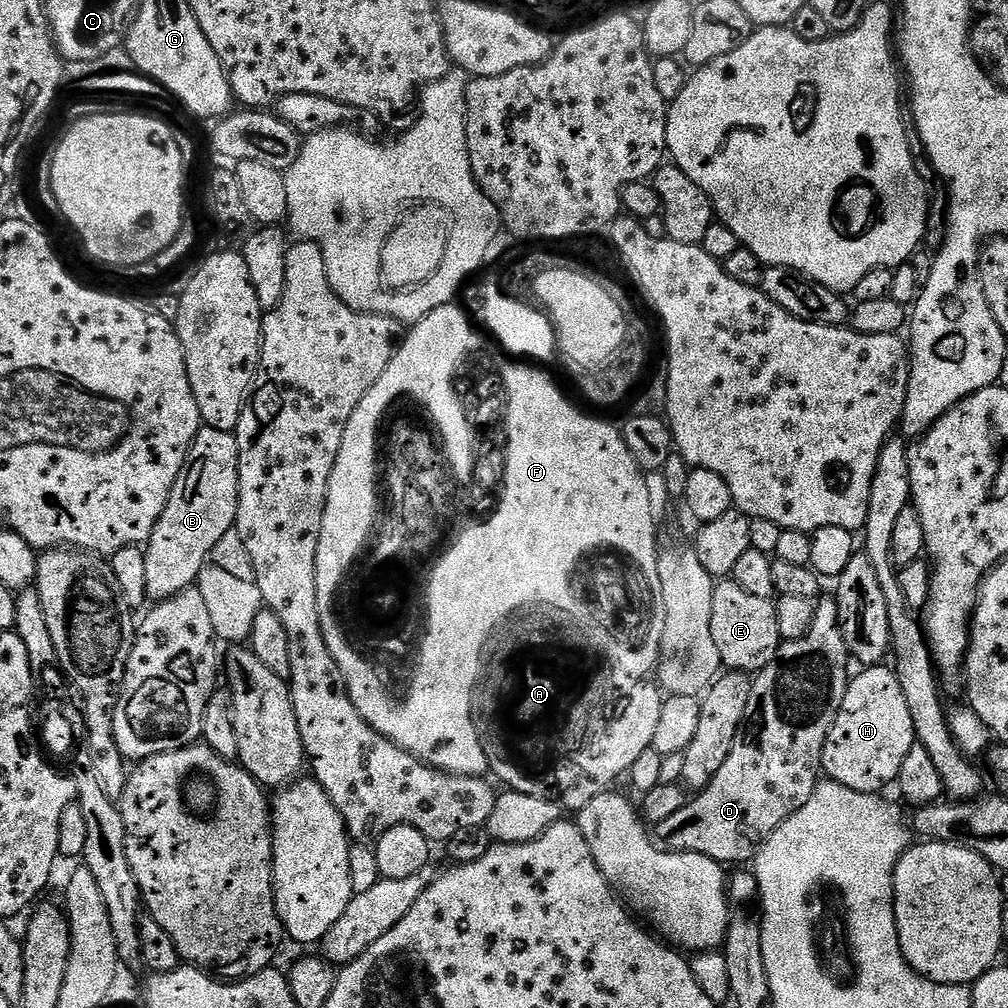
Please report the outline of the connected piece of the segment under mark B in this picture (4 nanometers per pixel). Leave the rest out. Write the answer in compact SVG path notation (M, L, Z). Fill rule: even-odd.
M201 427L184 459L184 469L172 487L170 498L150 534L144 548L146 558L146 594L148 600L159 602L177 596L182 590L193 587L200 571L209 563L214 546L227 531L235 529L238 502L240 501L240 455L235 435L222 430Z

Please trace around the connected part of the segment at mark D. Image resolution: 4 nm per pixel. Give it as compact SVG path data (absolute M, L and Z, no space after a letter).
M828 598L828 600L823 600L824 599L821 599L819 603L815 605L812 625L809 626L809 630L805 636L798 638L796 641L783 641L772 663L765 664L763 668L755 673L754 679L752 680L752 689L750 690L750 702L746 702L746 714L738 726L738 734L734 738L734 746L730 746L730 754L727 756L726 762L722 762L722 770L718 770L718 774L714 774L712 781L700 792L695 793L695 795L685 803L684 808L678 810L678 814L673 814L670 818L666 818L666 822L655 825L654 839L659 848L669 852L693 852L694 854L702 854L706 858L716 860L722 866L729 866L728 864L736 864L732 866L747 865L744 864L747 860L748 863L755 861L756 852L766 842L766 838L770 838L770 834L774 834L774 830L783 820L790 818L790 814L797 812L797 810L810 798L810 794L814 794L816 785L822 776L824 743L830 734L830 726L834 722L834 718L842 706L844 689L850 679L849 673L844 673L846 649L844 646L844 639L840 633L838 606L836 605L835 599Z

